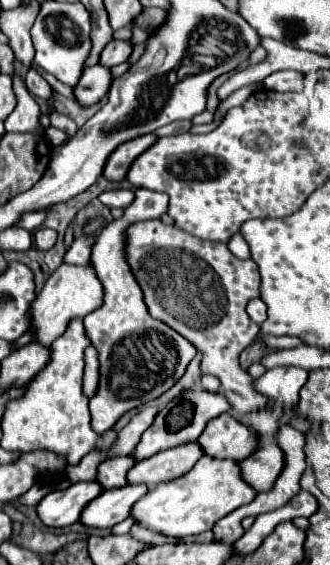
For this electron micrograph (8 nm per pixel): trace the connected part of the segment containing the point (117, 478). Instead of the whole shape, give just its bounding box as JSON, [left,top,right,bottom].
[97,454,137,490]

